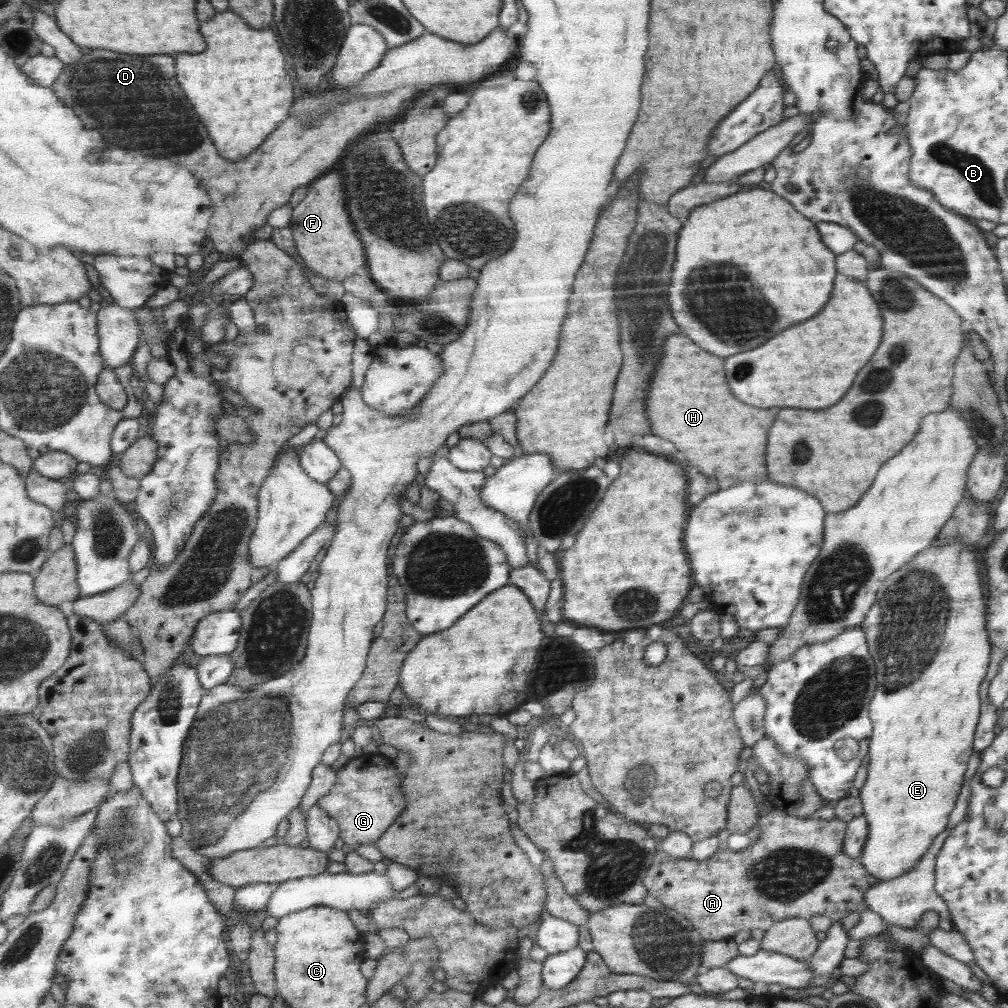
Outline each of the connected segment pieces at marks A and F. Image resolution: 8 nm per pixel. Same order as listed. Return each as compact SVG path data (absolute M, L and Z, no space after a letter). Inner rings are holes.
M758 803L759 807L759 820L758 827L760 827L760 834L756 840L752 841L750 846L734 852L727 846L724 850L722 848L716 850L710 858L703 861L697 861L690 858L673 859L668 856L664 851L658 849L655 854L654 862L651 864L650 870L644 875L644 885L650 889L652 896L656 897L663 907L674 909L679 914L682 914L689 921L691 926L698 929L704 940L729 940L734 938L735 934L738 934L740 930L752 930L754 928L760 928L760 930L767 931L770 927L774 927L776 923L786 920L787 918L807 918L810 919L812 916L824 915L832 920L842 919L849 913L858 912L859 914L866 910L867 904L867 892L870 890L872 885L875 885L880 881L875 876L870 876L866 868L859 861L858 858L852 858L844 852L843 844L846 836L846 830L848 823L840 820L838 817L834 817L831 820L824 820L816 818L814 816L801 819L800 817L792 816L784 811L778 809L767 809L762 803Z
M337 168L332 173L326 173L320 180L307 186L307 194L304 200L292 210L292 216L289 220L289 227L292 229L293 238L297 244L298 258L302 260L310 272L318 277L328 280L337 280L342 283L346 278L356 274L360 267L366 266L364 262L364 250L358 234L354 232L350 224L350 218L346 212L342 212L344 206L344 188L342 188L342 178L344 173Z

